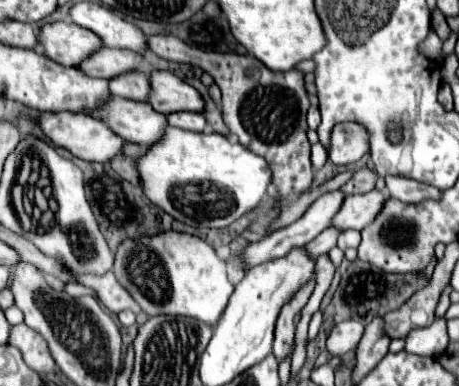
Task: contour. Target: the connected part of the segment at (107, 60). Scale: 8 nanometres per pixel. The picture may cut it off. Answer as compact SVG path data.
M100 47L94 51L90 57L86 57L78 69L90 77L102 77L102 79L112 79L114 75L120 75L124 71L134 71L140 69L140 55L134 55L132 51L126 49L110 49L110 47Z

